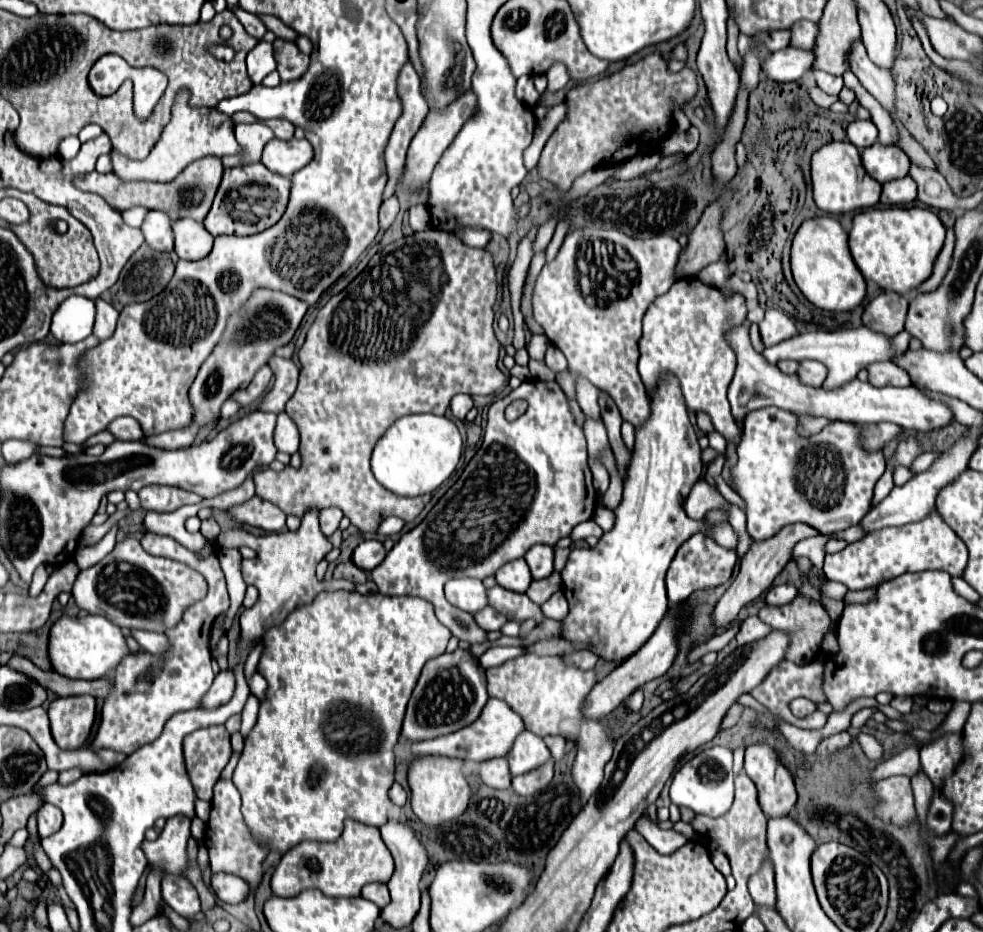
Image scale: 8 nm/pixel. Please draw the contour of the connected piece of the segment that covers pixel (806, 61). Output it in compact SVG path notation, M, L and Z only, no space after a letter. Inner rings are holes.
M783 48L767 56L761 64L761 72L765 78L773 82L795 82L805 72L809 72L813 64L811 50L801 52L799 48Z

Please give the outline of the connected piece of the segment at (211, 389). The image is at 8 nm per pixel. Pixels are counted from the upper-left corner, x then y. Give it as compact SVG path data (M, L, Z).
M257 288L249 296L245 306L239 312L233 312L229 316L223 340L213 348L209 358L199 368L199 374L197 374L197 378L195 378L195 382L189 390L189 396L191 396L193 406L197 410L193 426L189 426L185 430L177 430L177 432L165 432L165 434L149 436L149 438L143 438L143 442L149 444L149 446L163 448L163 450L187 448L195 440L199 428L219 416L221 404L235 390L247 388L251 384L255 372L261 366L269 364L275 350L279 346L285 346L293 338L293 334L299 328L299 322L303 320L307 308L309 308L307 302L297 300L295 296L289 296L285 292L277 292L277 290L269 290L269 288Z

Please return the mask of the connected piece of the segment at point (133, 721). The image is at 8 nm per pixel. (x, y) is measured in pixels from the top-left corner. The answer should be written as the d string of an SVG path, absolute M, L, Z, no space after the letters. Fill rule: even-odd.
M141 538L141 546L145 552L153 556L165 556L171 560L179 560L199 572L207 580L207 596L191 606L185 608L181 622L175 628L165 632L171 648L169 652L155 656L145 650L137 654L125 656L119 666L109 674L111 690L101 706L101 722L93 742L87 746L89 750L115 750L125 752L127 756L137 748L153 742L163 732L165 722L181 712L199 708L201 698L213 684L213 670L211 670L211 650L209 650L209 632L213 620L229 608L229 594L225 586L225 576L219 566L217 554L199 556L197 552L187 550L173 538Z

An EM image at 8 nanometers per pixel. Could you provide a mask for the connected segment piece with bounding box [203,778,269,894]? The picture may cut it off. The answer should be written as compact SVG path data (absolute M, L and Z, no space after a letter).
M219 778L215 788L213 788L213 800L211 800L211 814L203 838L207 850L209 850L209 860L211 860L211 872L225 872L235 874L243 878L249 884L249 892L253 894L257 886L261 884L263 878L263 862L269 854L269 848L259 844L253 834L249 832L241 810L239 810L239 792L233 786L231 780Z

